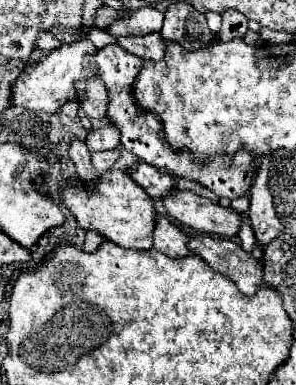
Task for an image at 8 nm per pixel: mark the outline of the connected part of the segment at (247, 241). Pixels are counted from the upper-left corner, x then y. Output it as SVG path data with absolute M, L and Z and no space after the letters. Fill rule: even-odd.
M245 214L245 224L239 228L239 238L241 238L241 246L251 252L251 248L255 246L255 234L253 234L253 228L251 228L251 222L249 222L249 216Z

